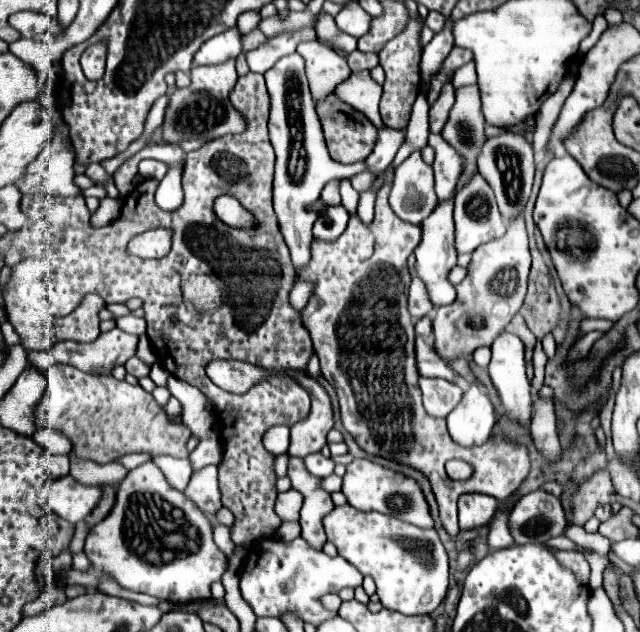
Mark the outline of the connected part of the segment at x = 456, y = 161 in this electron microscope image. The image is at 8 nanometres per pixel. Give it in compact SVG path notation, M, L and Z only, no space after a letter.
M430 134L428 144L434 148L434 192L440 200L446 200L446 196L454 192L458 172L462 172L462 156L458 156L458 152L454 152L440 134Z

